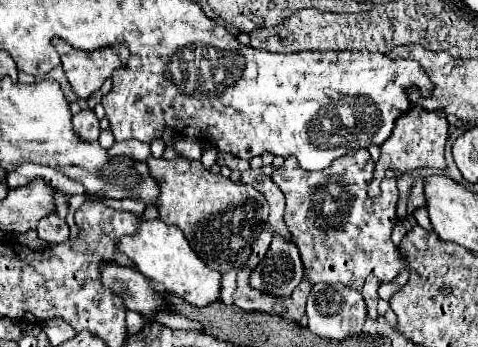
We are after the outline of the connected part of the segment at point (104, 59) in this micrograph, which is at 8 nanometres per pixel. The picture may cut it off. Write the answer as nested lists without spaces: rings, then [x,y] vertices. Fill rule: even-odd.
[[[57,39],[55,49],[61,55],[63,71],[75,95],[81,99],[87,99],[93,91],[97,91],[103,85],[103,81],[113,73],[113,69],[125,65],[127,61],[125,43],[115,43],[111,47],[95,51],[81,51],[73,49],[63,39]]]

